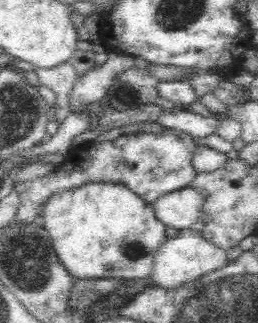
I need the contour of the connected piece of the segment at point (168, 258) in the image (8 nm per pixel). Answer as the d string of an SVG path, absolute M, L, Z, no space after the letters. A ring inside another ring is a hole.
M190 228L179 230L176 237L167 239L154 253L150 271L150 285L167 291L175 291L185 285L192 285L197 279L221 269L229 259L223 249L203 239L199 231Z

